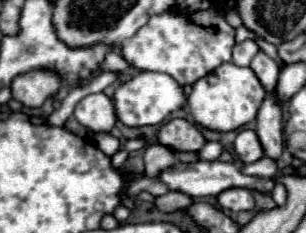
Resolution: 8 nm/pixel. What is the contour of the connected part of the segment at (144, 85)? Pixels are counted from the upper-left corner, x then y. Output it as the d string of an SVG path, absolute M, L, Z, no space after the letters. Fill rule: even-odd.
M140 72L138 76L120 84L114 92L116 116L124 126L132 126L132 128L162 124L174 110L182 108L182 104L184 104L184 90L178 88L172 76L160 72Z

